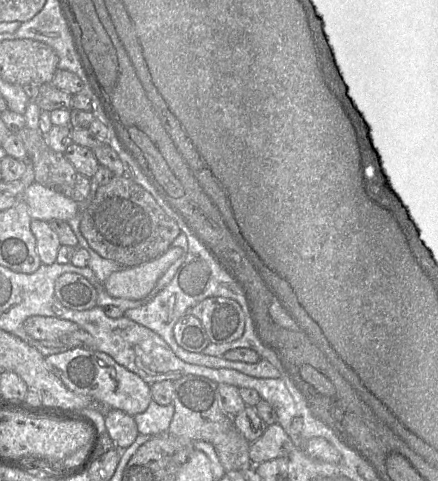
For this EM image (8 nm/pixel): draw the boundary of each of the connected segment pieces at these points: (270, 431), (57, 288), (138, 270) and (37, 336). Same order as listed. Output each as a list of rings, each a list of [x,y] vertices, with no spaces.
[[[278,423],[268,425],[264,433],[250,443],[249,457],[254,465],[279,457],[288,457],[294,449],[291,438]]]
[[[64,273],[58,277],[54,286],[55,296],[66,308],[85,311],[97,306],[97,291],[83,276]]]
[[[170,247],[153,260],[113,272],[106,279],[104,289],[114,298],[142,299],[150,294],[160,277],[183,254],[183,249]]]
[[[31,316],[24,322],[25,332],[37,341],[59,340],[78,329],[81,328],[72,321],[49,316]]]

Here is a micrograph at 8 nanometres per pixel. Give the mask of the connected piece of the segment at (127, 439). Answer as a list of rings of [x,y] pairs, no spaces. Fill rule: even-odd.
[[[105,409],[105,430],[118,449],[128,448],[139,435],[133,416],[118,410]]]

